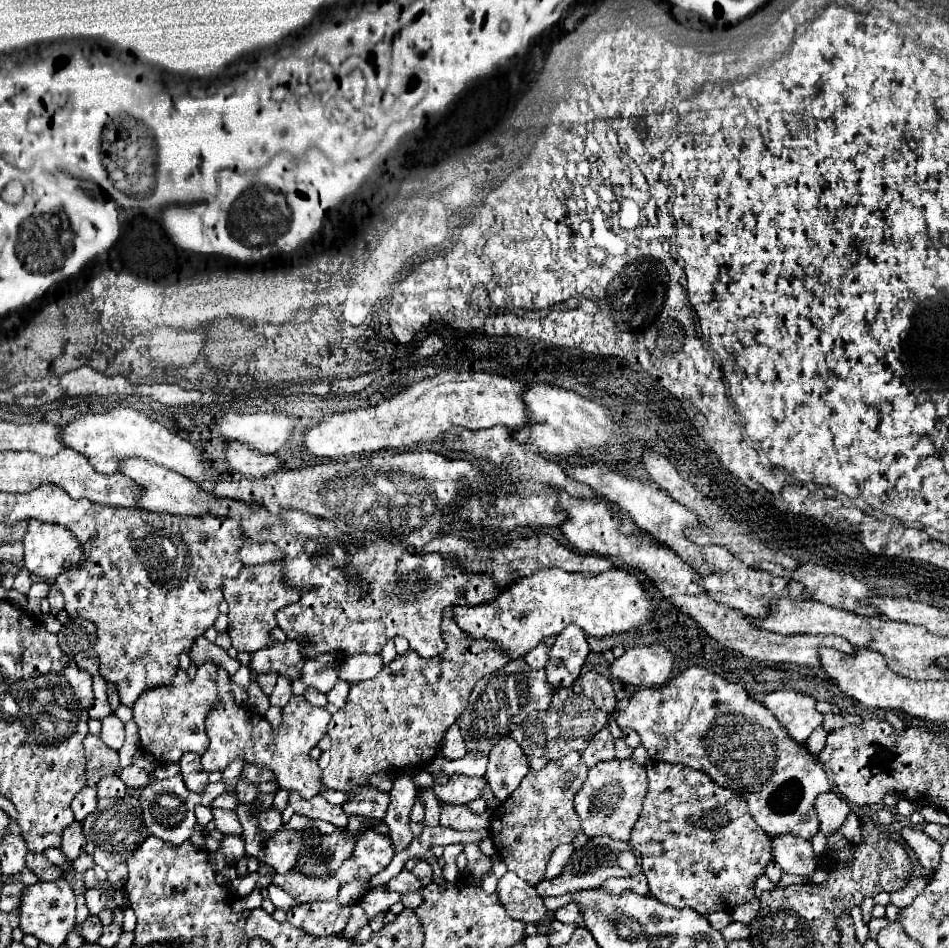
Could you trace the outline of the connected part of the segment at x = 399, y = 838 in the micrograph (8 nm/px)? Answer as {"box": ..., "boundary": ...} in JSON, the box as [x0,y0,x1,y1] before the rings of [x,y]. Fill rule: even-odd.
{"box":[383,775,417,851],"boundary":[[[409,775],[397,777],[393,781],[393,787],[389,791],[391,803],[387,807],[383,821],[389,825],[391,843],[393,843],[395,851],[405,849],[413,839],[411,827],[409,827],[409,815],[415,805],[415,795],[417,795],[417,785],[413,783],[413,779]]]}

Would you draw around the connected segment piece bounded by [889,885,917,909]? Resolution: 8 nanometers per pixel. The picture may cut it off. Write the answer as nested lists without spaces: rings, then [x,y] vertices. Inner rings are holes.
[[[905,885],[905,887],[899,889],[899,891],[891,891],[889,895],[891,895],[891,903],[893,903],[895,907],[899,907],[899,909],[903,909],[907,903],[913,901],[913,897],[917,897],[917,895],[911,895],[909,885]]]

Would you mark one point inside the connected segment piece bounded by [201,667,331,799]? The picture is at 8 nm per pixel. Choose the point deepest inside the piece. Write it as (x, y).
(233, 731)

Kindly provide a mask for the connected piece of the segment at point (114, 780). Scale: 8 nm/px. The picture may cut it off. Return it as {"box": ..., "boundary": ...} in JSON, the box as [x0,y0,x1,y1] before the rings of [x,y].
{"box":[97,777,125,797],"boundary":[[[103,777],[97,785],[97,797],[123,797],[125,785],[119,777]]]}

